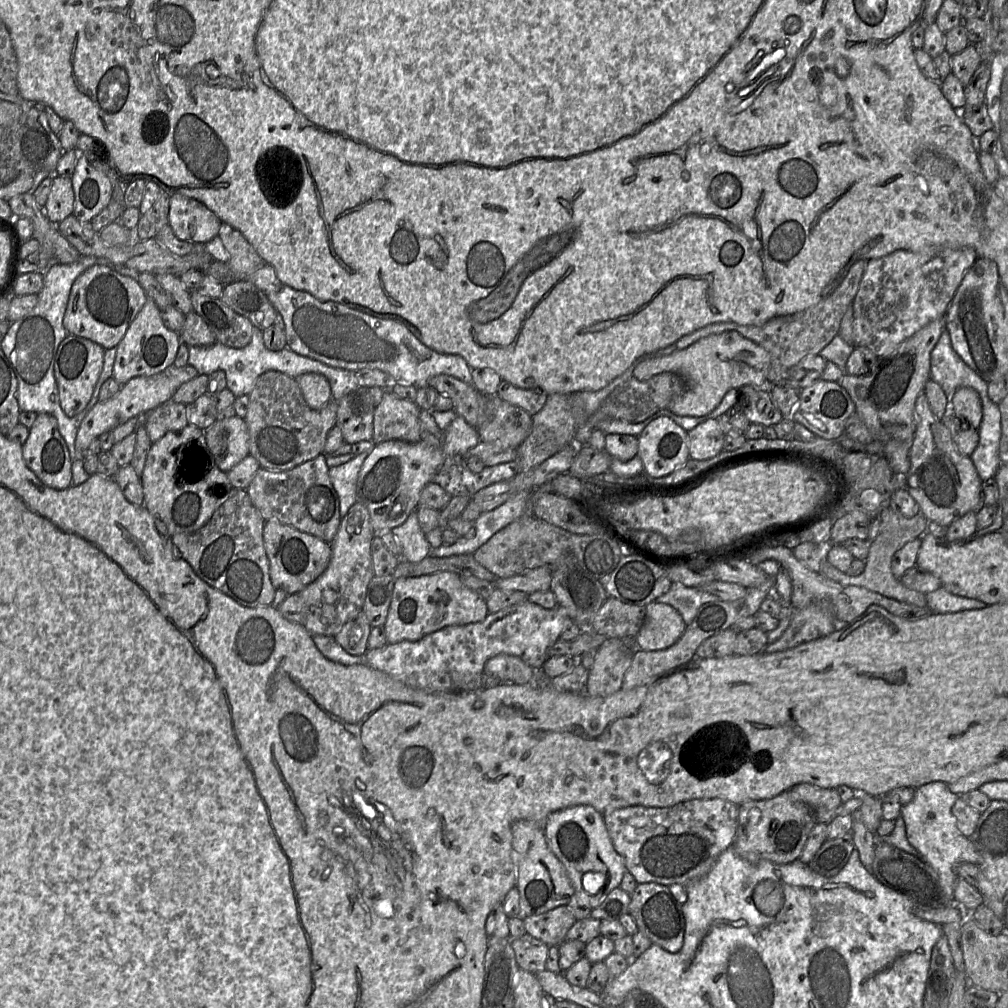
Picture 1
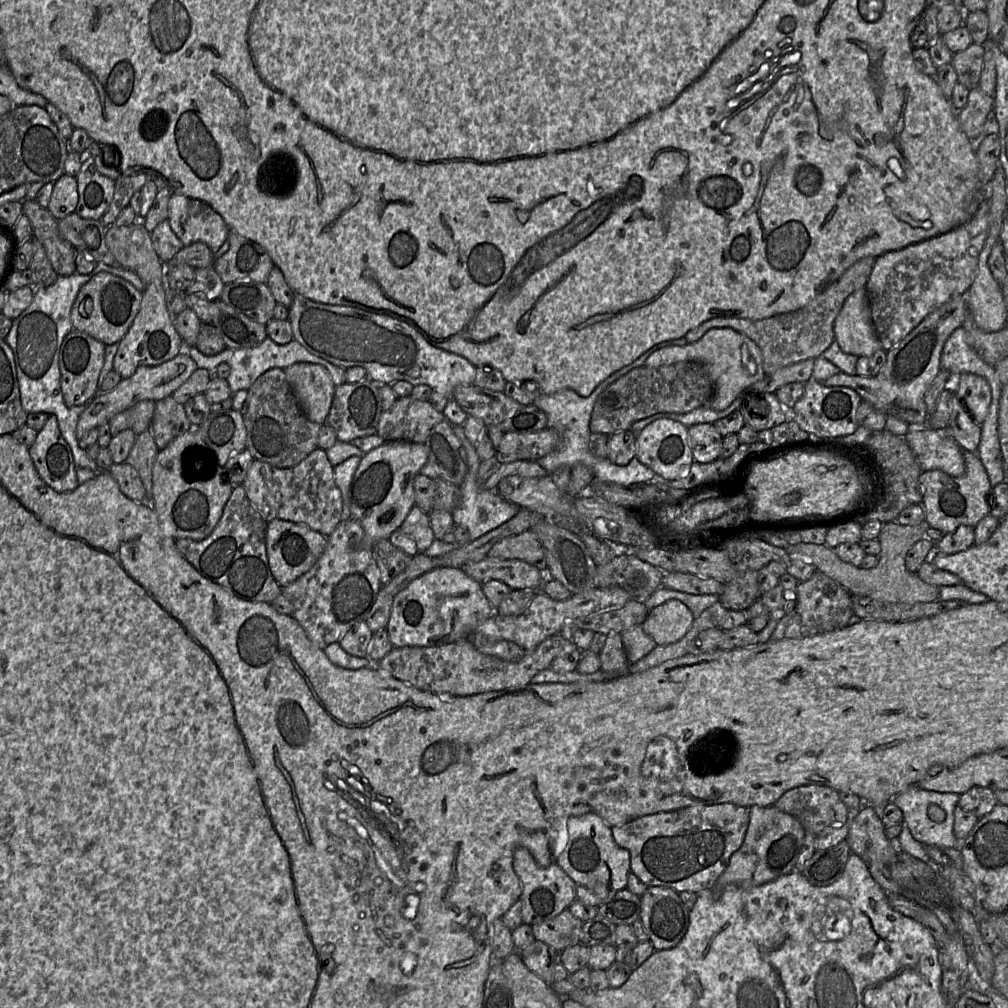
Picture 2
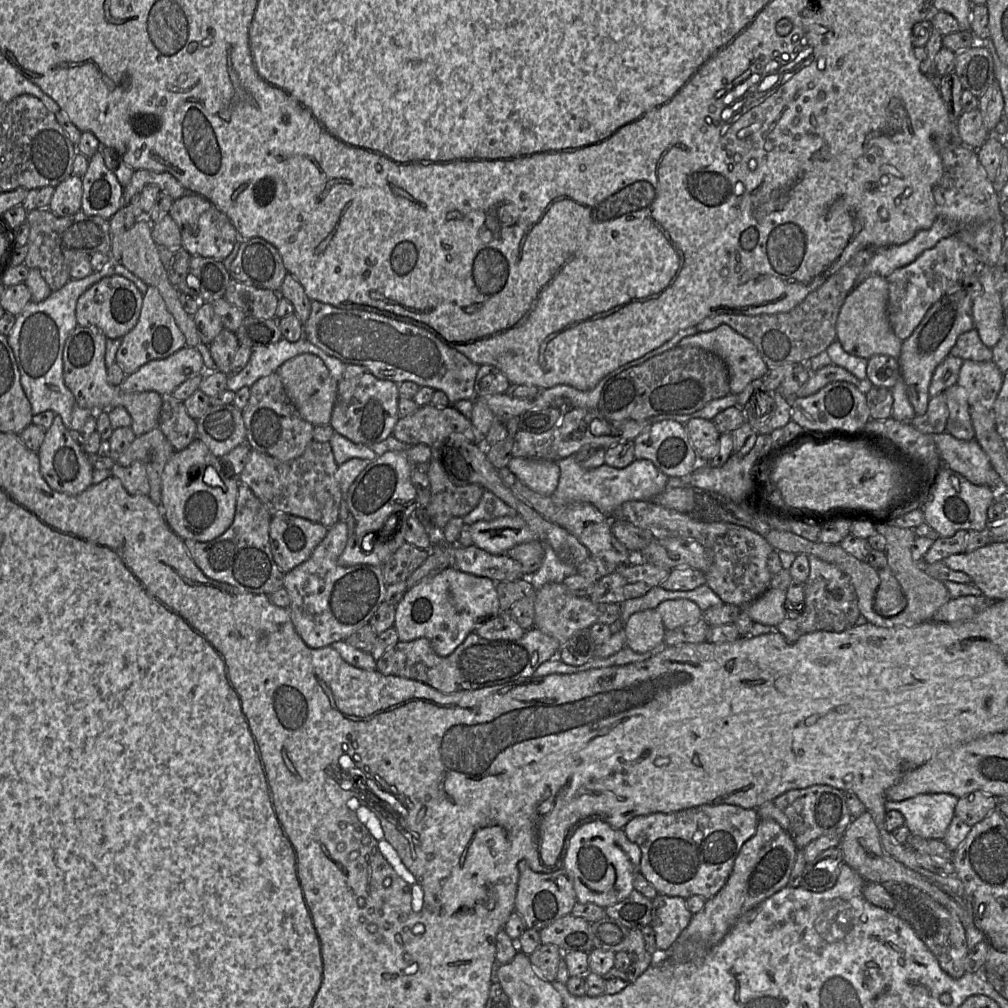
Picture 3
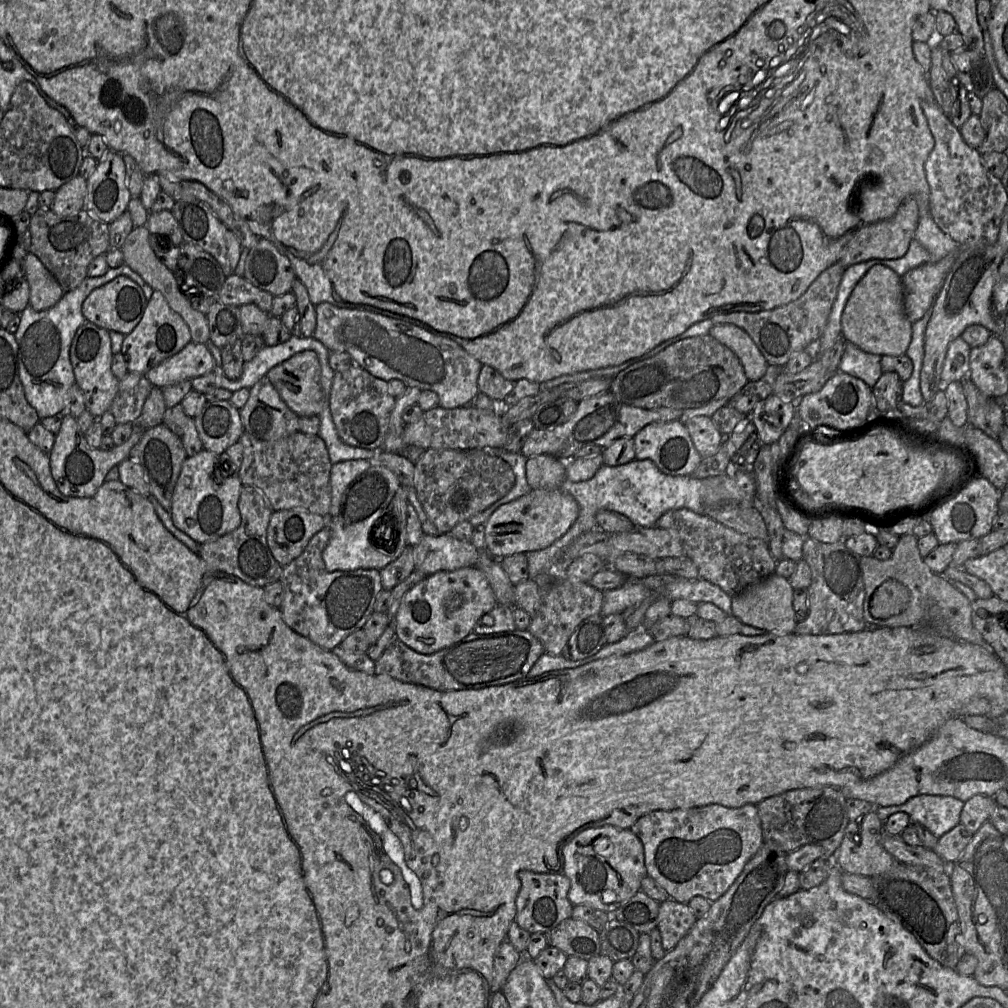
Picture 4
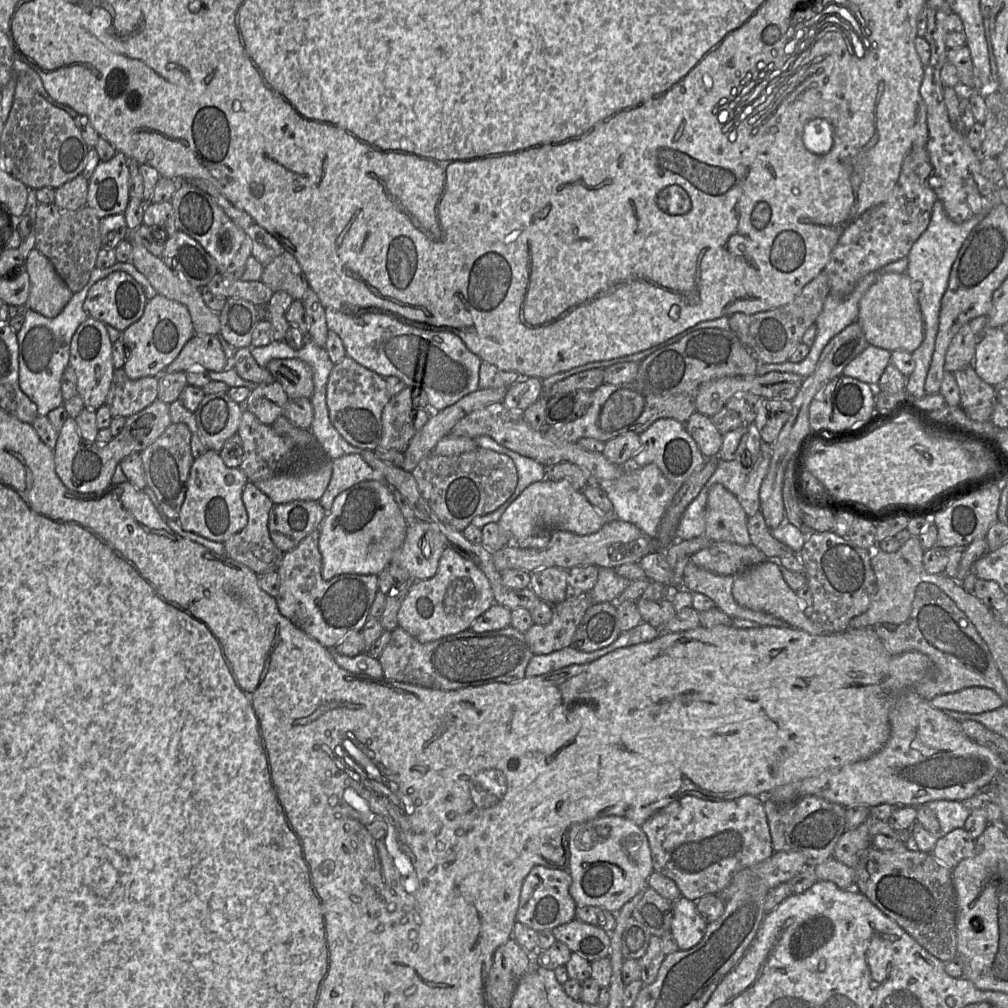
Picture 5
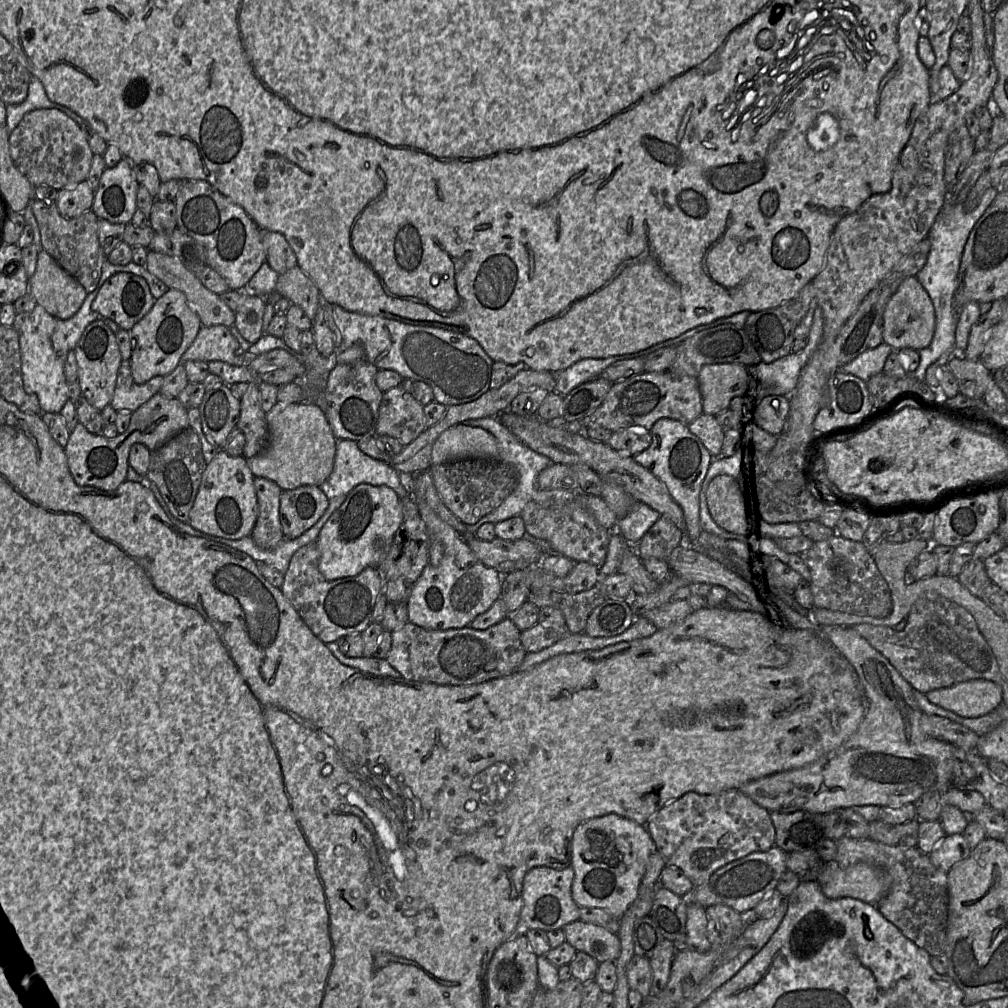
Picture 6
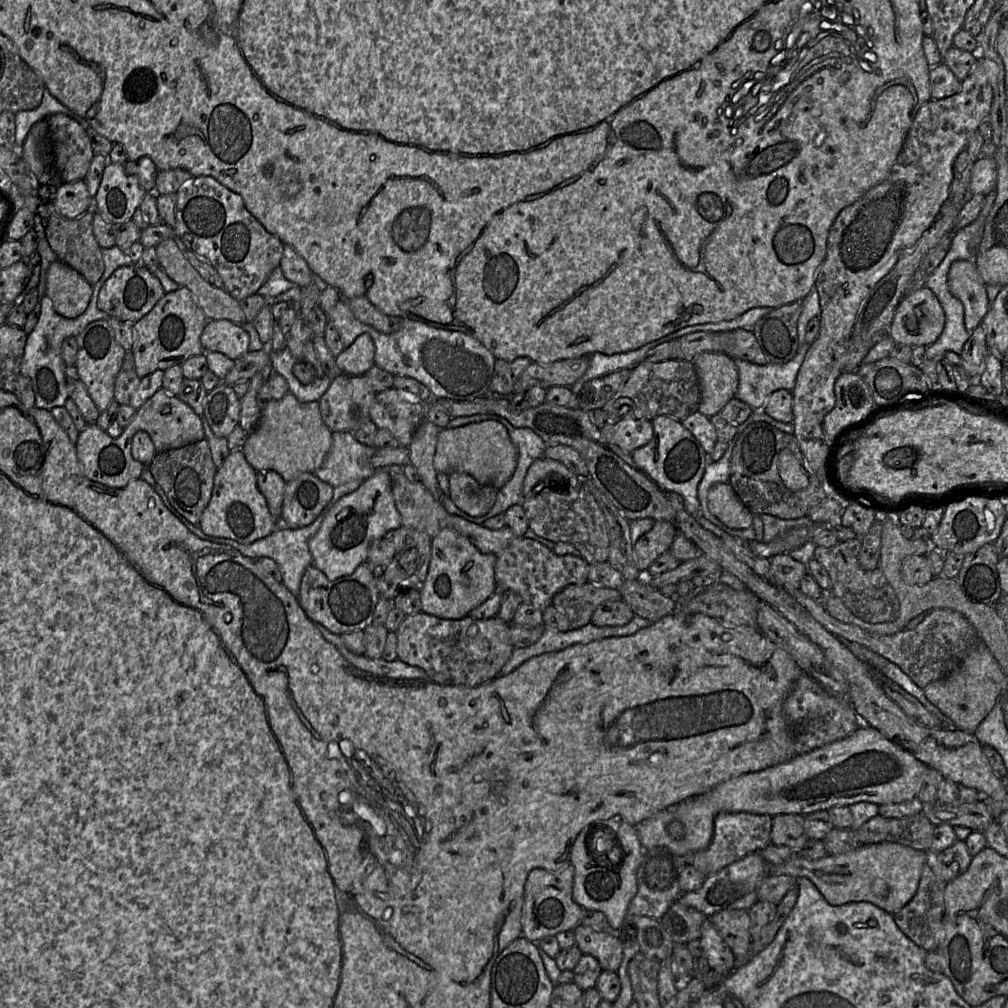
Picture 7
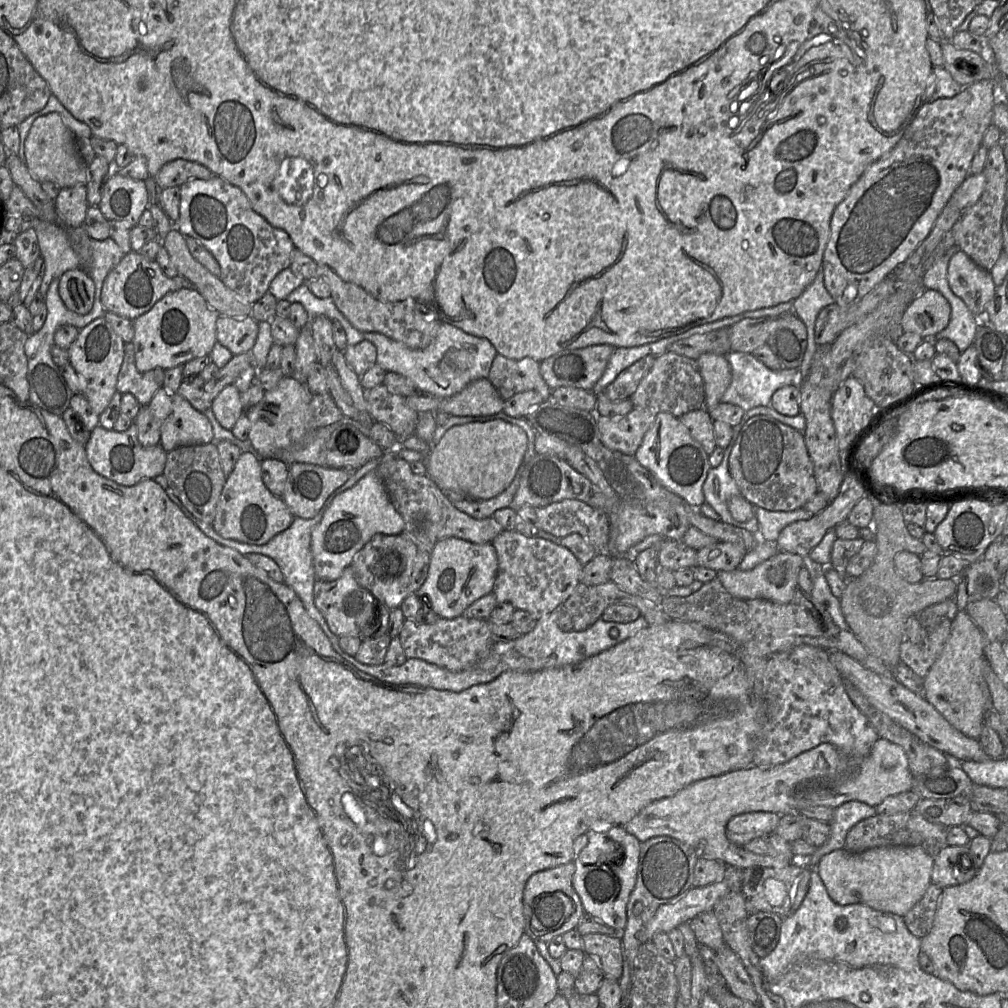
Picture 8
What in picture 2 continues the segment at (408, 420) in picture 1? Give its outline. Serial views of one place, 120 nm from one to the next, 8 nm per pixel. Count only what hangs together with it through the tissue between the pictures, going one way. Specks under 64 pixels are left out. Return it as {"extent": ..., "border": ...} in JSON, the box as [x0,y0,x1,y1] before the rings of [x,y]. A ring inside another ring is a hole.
{"extent":[376,397,444,444],"border":[[[398,397],[390,409],[381,413],[376,434],[385,442],[424,444],[432,428],[444,420],[443,412],[437,411],[430,401]]]}

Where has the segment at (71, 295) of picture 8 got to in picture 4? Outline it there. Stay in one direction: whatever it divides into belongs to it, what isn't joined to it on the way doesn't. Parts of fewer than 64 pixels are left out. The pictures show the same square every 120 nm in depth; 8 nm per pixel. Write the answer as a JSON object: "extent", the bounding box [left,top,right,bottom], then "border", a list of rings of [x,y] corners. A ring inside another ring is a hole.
{"extent":[22,252,65,311],"border":[[[31,252],[22,260],[22,266],[30,287],[30,306],[37,311],[54,306],[65,293],[57,279]]]}

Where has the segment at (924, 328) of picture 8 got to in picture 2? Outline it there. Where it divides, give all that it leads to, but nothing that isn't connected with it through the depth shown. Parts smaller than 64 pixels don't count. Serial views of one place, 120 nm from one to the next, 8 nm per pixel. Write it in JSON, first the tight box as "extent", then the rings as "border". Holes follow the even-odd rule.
{"extent":[834,287,883,356],"border":[[[865,287],[845,300],[834,321],[834,334],[840,349],[847,354],[870,356],[883,349],[872,323]]]}

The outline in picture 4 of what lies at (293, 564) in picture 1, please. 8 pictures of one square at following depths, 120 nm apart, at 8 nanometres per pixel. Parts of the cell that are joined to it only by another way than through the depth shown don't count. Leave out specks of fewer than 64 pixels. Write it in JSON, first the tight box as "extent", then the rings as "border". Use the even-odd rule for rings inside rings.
{"extent":[268,508,326,566],"border":[[[303,508],[274,511],[268,529],[268,546],[281,566],[299,557],[311,538],[326,526],[326,517]]]}

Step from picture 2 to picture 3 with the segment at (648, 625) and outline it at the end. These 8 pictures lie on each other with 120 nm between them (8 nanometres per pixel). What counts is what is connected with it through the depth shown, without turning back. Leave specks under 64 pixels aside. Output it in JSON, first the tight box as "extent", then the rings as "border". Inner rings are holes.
{"extent":[656,599,702,630],"border":[[[688,599],[663,601],[656,608],[661,616],[665,630],[697,623],[702,617],[699,606]]]}

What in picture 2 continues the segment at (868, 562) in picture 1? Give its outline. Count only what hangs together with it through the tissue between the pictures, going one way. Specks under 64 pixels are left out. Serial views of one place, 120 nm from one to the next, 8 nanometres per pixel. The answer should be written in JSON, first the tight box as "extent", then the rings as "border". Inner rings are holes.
{"extent":[786,520,939,603],"border":[[[925,520],[915,525],[901,525],[896,521],[884,523],[878,536],[881,545],[881,552],[878,555],[879,561],[871,569],[863,569],[842,561],[834,549],[826,544],[800,542],[788,546],[786,551],[790,556],[800,556],[805,558],[807,562],[814,564],[816,570],[840,583],[851,595],[869,597],[889,603],[933,602],[939,600],[939,587],[923,582],[916,573],[910,572],[905,565],[907,552],[917,541],[925,537],[929,527]]]}

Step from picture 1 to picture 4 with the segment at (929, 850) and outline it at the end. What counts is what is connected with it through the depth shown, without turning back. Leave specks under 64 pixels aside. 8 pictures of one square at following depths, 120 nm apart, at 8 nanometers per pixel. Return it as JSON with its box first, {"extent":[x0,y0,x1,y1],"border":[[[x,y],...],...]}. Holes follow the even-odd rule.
{"extent":[900,795,964,838],"border":[[[917,795],[900,804],[900,812],[907,813],[911,823],[921,824],[934,836],[940,838],[960,822],[963,806],[964,802],[953,796]]]}

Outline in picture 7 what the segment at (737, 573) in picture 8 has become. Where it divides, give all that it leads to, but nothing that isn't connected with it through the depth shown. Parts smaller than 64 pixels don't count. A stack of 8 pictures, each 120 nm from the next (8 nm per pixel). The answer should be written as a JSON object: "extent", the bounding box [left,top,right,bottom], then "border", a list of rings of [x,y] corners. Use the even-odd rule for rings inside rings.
{"extent":[769,553,807,593],"border":[[[788,553],[778,554],[770,559],[769,581],[787,593],[799,590],[801,579],[807,574],[805,565],[793,559]]]}

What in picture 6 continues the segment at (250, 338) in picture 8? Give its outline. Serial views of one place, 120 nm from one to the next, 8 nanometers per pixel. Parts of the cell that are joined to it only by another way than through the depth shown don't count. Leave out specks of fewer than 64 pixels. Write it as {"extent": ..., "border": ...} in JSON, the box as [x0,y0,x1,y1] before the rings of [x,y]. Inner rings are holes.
{"extent":[181,326,250,366],"border":[[[203,326],[195,340],[181,357],[181,363],[187,361],[222,361],[234,366],[246,365],[250,356],[244,352],[239,342],[233,336],[230,328],[217,326]]]}

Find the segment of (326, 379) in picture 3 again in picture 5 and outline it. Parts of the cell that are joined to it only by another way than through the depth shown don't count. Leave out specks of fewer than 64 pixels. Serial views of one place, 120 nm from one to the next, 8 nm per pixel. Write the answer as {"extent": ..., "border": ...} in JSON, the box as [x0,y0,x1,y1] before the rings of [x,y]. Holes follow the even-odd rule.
{"extent":[266,358,314,399],"border":[[[297,358],[273,359],[266,369],[279,382],[289,399],[308,398],[314,391],[311,367]]]}

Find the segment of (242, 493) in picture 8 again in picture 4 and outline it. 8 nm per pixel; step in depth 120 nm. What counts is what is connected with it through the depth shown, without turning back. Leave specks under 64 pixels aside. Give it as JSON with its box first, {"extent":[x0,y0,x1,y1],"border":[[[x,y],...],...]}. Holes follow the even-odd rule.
{"extent":[170,449,242,544],"border":[[[203,449],[187,457],[174,488],[170,515],[177,529],[199,544],[234,531],[241,523],[238,501],[242,483],[237,474],[224,476],[218,469],[218,456]]]}

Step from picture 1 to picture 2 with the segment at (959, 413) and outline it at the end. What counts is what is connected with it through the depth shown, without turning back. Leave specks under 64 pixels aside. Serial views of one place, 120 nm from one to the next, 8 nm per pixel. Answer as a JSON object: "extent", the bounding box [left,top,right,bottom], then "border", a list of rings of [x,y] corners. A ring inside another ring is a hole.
{"extent":[952,373,991,425],"border":[[[963,373],[955,378],[952,391],[979,425],[985,420],[991,403],[991,388],[979,375]]]}

